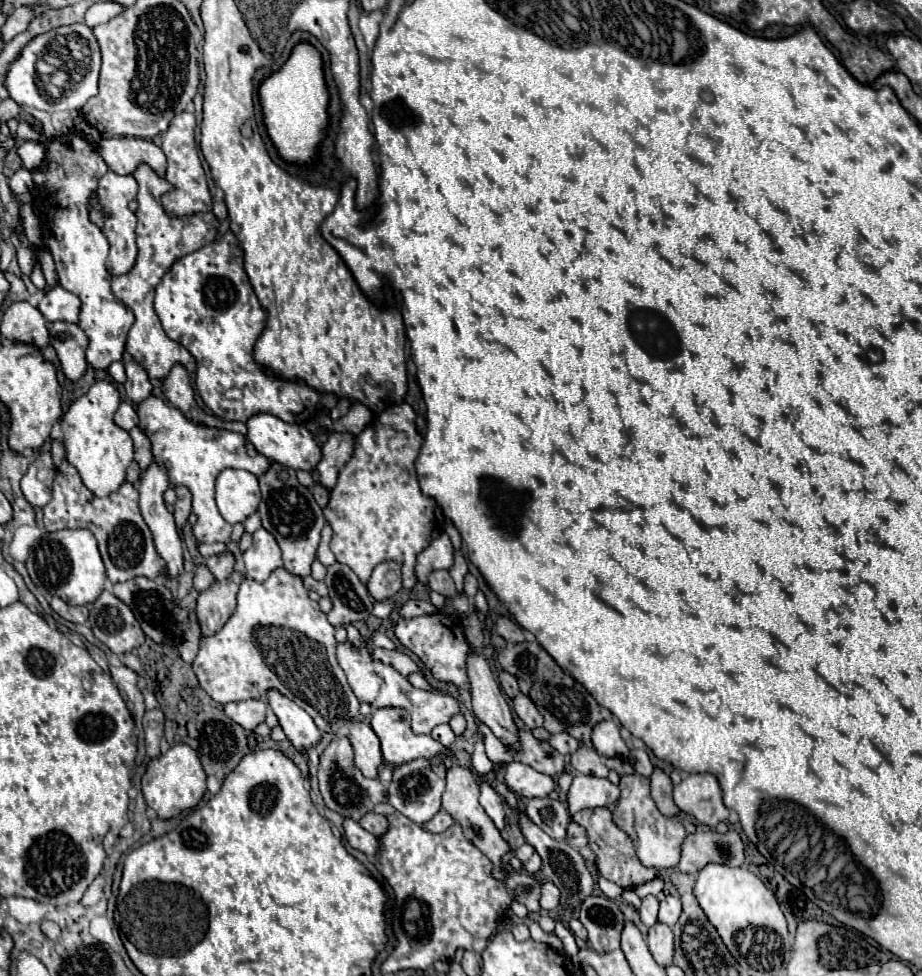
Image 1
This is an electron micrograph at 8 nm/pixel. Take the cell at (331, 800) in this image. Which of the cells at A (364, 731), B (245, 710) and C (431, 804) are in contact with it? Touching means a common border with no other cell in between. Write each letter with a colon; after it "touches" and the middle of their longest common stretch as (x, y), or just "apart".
A: touches (356, 764)
B: apart
C: touches (387, 793)

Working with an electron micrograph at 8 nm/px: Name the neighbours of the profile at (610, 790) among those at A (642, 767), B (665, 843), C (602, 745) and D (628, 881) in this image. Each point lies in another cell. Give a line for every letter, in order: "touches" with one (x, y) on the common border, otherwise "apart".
A: apart
B: touches (619, 792)
C: apart
D: touches (589, 807)

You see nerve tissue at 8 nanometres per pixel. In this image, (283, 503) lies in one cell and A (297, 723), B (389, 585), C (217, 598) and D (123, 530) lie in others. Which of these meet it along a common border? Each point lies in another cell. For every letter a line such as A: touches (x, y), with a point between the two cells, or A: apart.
A: apart
B: apart
C: apart
D: apart

